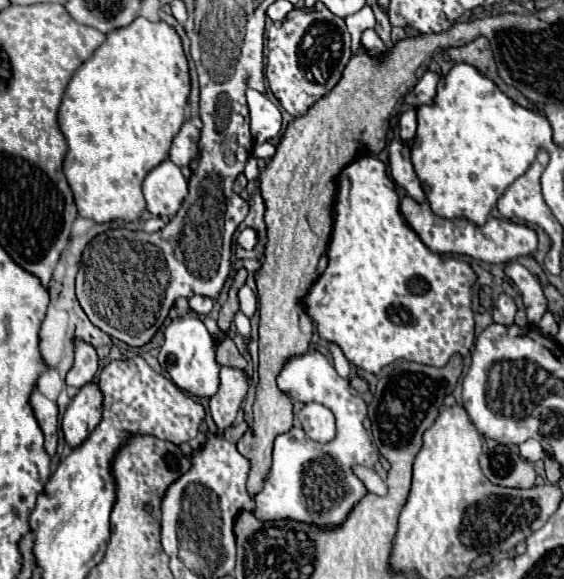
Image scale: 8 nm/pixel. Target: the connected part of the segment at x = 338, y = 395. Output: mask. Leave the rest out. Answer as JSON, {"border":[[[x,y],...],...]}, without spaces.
{"border":[[[319,351],[289,359],[277,377],[277,385],[295,401],[315,401],[329,407],[337,421],[337,435],[329,443],[311,441],[303,429],[291,429],[289,433],[279,435],[273,447],[273,467],[261,493],[255,497],[253,515],[259,521],[291,519],[317,525],[319,529],[339,529],[353,511],[353,505],[367,493],[365,483],[355,475],[353,467],[365,465],[373,469],[373,463],[379,461],[379,451],[373,447],[363,427],[367,403],[361,395],[351,391],[349,381],[341,379],[335,367]]]}

